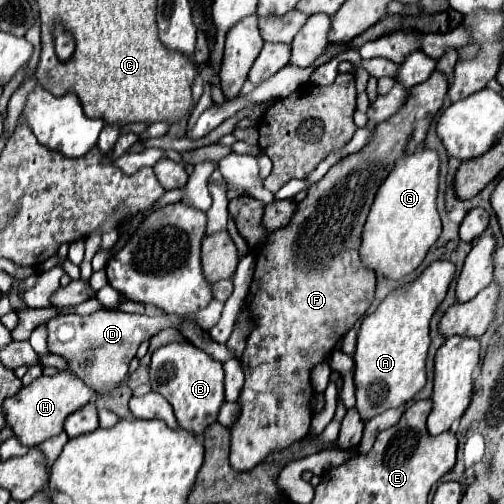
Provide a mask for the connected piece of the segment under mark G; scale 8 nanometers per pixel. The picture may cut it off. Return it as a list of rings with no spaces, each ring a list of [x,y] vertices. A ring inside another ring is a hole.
[[[421,148],[411,156],[403,156],[387,180],[381,184],[375,204],[371,206],[363,240],[361,260],[363,266],[389,280],[401,280],[417,270],[427,250],[441,234],[441,220],[435,206],[439,188],[439,156],[433,150]]]

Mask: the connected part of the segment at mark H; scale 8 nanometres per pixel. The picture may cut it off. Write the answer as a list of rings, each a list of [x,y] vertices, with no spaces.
[[[63,370],[55,376],[35,378],[35,382],[31,382],[29,386],[23,386],[15,396],[7,398],[3,402],[3,410],[5,410],[7,426],[13,428],[15,438],[23,446],[33,448],[45,442],[47,438],[61,434],[65,418],[75,410],[83,408],[91,398],[95,398],[95,392],[87,384],[83,384],[79,378],[75,378],[71,372]]]

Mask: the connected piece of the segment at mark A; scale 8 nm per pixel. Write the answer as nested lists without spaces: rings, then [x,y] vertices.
[[[437,260],[423,270],[423,274],[387,294],[373,314],[367,314],[359,328],[359,342],[353,356],[355,382],[355,410],[363,422],[373,416],[407,404],[427,380],[425,358],[429,348],[429,320],[443,302],[447,288],[455,276],[455,266],[447,260]]]

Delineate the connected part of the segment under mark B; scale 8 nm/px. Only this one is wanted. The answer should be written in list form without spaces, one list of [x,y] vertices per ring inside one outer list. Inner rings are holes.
[[[169,342],[153,352],[149,364],[151,390],[159,392],[175,410],[177,422],[183,430],[203,434],[203,430],[217,422],[219,408],[225,402],[223,396],[223,364],[211,360],[205,352],[199,352],[189,342]]]

